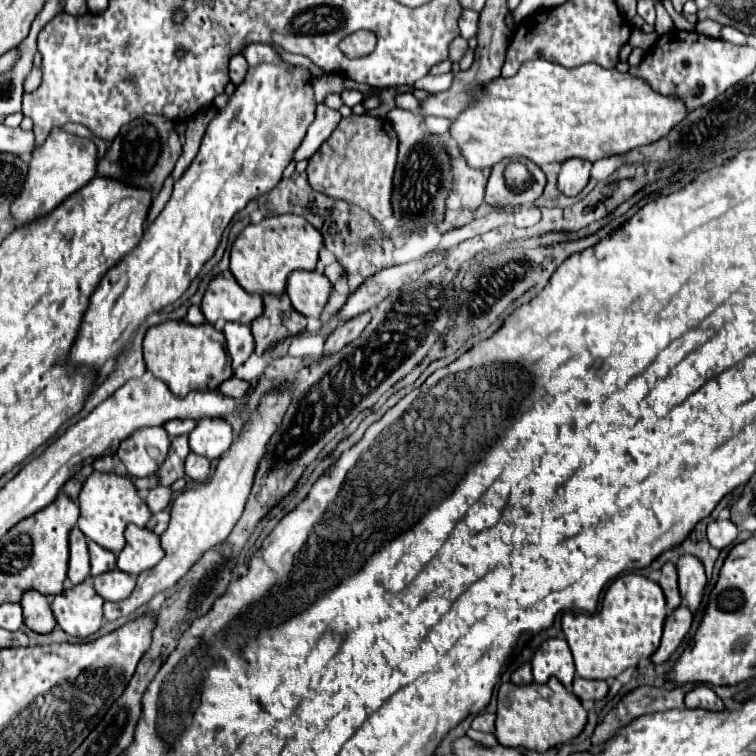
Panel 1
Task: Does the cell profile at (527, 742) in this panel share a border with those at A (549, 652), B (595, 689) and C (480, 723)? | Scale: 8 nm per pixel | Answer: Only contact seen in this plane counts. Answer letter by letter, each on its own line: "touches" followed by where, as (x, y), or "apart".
A: touches (549, 679)
B: touches (576, 696)
C: touches (495, 723)

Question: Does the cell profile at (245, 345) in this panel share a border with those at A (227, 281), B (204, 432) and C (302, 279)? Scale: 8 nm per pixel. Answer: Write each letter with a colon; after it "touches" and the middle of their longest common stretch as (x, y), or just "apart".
A: touches (238, 321)
B: apart
C: apart

